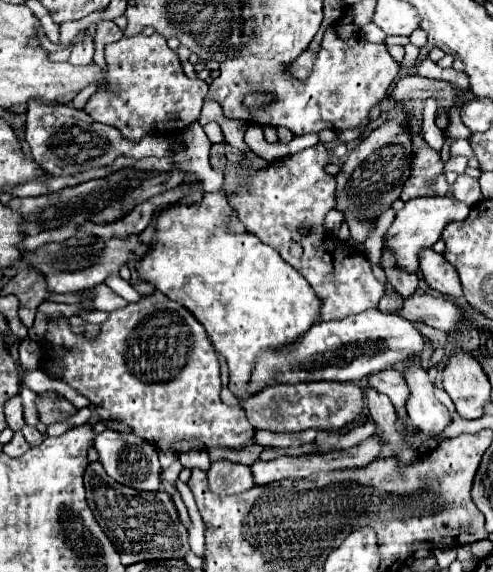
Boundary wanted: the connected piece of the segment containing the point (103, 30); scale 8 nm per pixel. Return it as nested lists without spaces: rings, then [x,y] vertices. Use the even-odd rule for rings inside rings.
[[[111,20],[101,21],[97,24],[94,37],[95,53],[93,61],[103,70],[106,71],[107,64],[104,58],[105,45],[118,41],[123,37],[123,32]]]

